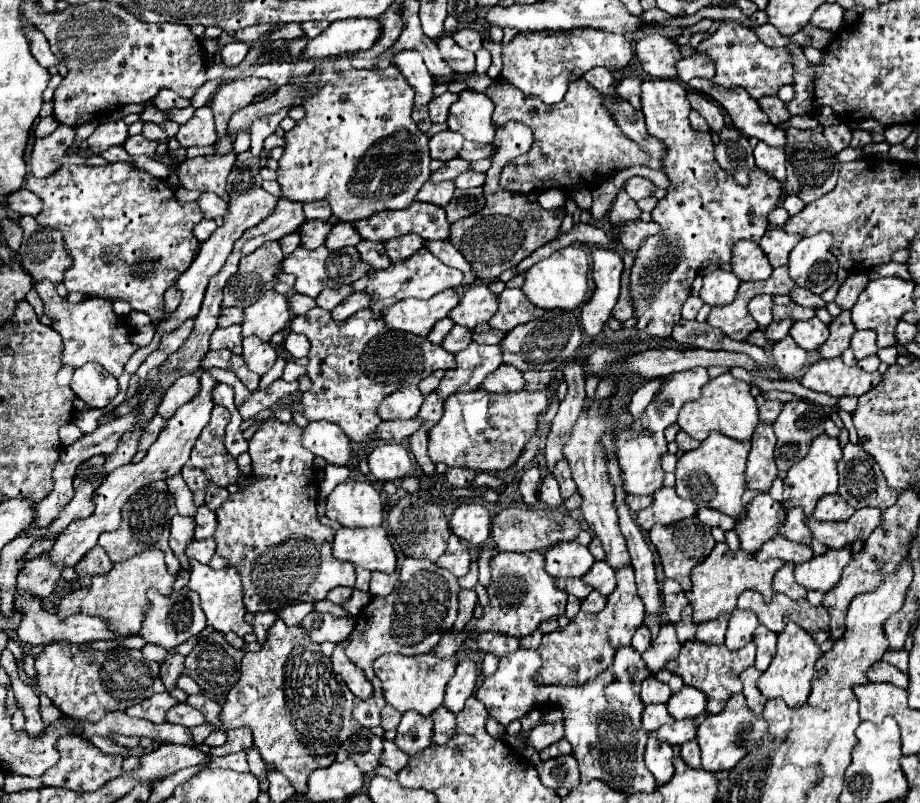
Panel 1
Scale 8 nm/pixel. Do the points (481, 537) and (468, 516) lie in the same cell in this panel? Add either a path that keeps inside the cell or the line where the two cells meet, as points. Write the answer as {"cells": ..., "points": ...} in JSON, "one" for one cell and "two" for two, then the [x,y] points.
{"cells":"one","points":[[481,525]]}

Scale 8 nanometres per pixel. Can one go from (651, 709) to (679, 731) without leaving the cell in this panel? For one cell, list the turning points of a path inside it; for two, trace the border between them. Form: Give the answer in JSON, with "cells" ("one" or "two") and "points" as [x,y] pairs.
{"cells":"two","points":[[649,733],[653,732],[655,729],[660,728],[660,726],[673,724],[675,721]]}

